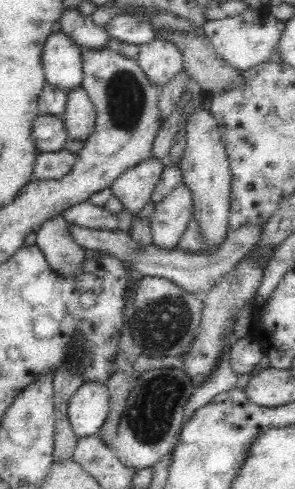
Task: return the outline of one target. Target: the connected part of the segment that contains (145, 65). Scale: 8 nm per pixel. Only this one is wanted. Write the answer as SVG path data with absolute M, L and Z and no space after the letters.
M155 38L139 46L135 61L153 87L161 90L182 72L182 57L173 44Z

